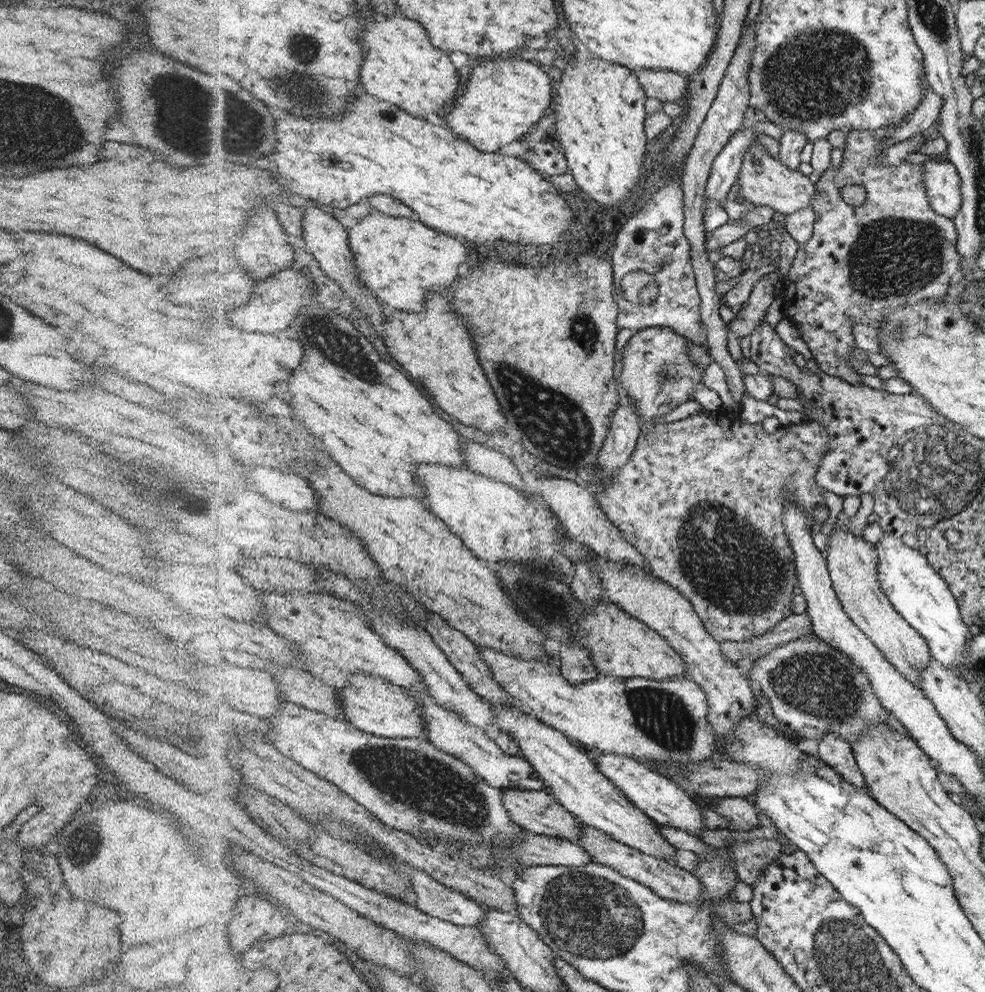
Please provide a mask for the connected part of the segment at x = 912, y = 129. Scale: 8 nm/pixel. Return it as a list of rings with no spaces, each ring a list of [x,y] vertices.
[[[932,90],[927,91],[924,99],[912,113],[911,119],[897,128],[892,136],[886,138],[882,142],[882,147],[886,149],[919,132],[928,133],[934,122],[939,118],[943,106],[944,98],[942,96]]]

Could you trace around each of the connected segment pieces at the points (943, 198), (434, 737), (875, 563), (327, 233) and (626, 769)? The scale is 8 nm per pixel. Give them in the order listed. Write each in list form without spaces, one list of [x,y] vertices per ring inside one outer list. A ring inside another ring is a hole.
[[[943,156],[932,157],[922,164],[930,204],[936,212],[952,219],[962,204],[961,180],[958,169]]]
[[[407,687],[423,706],[425,717],[429,722],[427,734],[424,739],[434,743],[447,753],[452,753],[470,765],[477,775],[499,789],[537,791],[545,788],[545,782],[535,773],[534,767],[522,756],[507,755],[494,741],[494,739],[481,728],[468,724],[453,710],[442,706],[432,694]]]
[[[834,524],[831,539],[826,548],[826,560],[832,576],[833,588],[844,606],[845,612],[866,636],[873,641],[886,661],[893,664],[906,680],[921,688],[921,672],[925,670],[930,658],[930,648],[925,637],[910,625],[894,608],[879,581],[879,556],[875,544],[858,539],[849,532],[844,532]]]
[[[305,207],[304,240],[307,245],[306,250],[320,262],[322,269],[330,278],[337,280],[341,284],[348,296],[352,297],[352,300],[358,297],[361,298],[361,302],[367,302],[364,310],[369,314],[367,318],[372,323],[380,325],[384,320],[387,320],[387,316],[389,316],[392,309],[384,301],[381,301],[381,298],[370,287],[363,283],[350,239],[349,230],[334,215],[318,207]]]
[[[589,751],[599,769],[638,807],[657,824],[669,825],[692,836],[707,830],[700,806],[674,781],[648,768],[640,760],[601,751]]]

